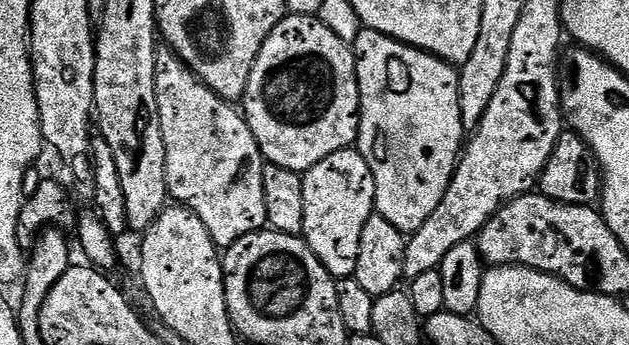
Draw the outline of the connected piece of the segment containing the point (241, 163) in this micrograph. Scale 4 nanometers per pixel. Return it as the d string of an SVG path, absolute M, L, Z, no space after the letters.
M159 49L155 52L155 100L157 101L157 113L159 114L159 124L161 125L161 137L165 141L165 181L167 182L168 196L176 204L182 205L187 210L194 213L201 221L201 225L205 225L205 229L209 233L209 237L214 241L215 246L220 249L226 249L233 246L237 240L246 235L252 235L255 231L262 231L267 227L267 214L265 213L265 187L263 185L263 164L265 162L263 155L259 151L257 141L253 137L253 133L249 129L246 118L238 110L235 111L230 102L221 97L217 97L217 93L213 93L213 89L209 89L198 77L184 65L174 51L170 49Z

